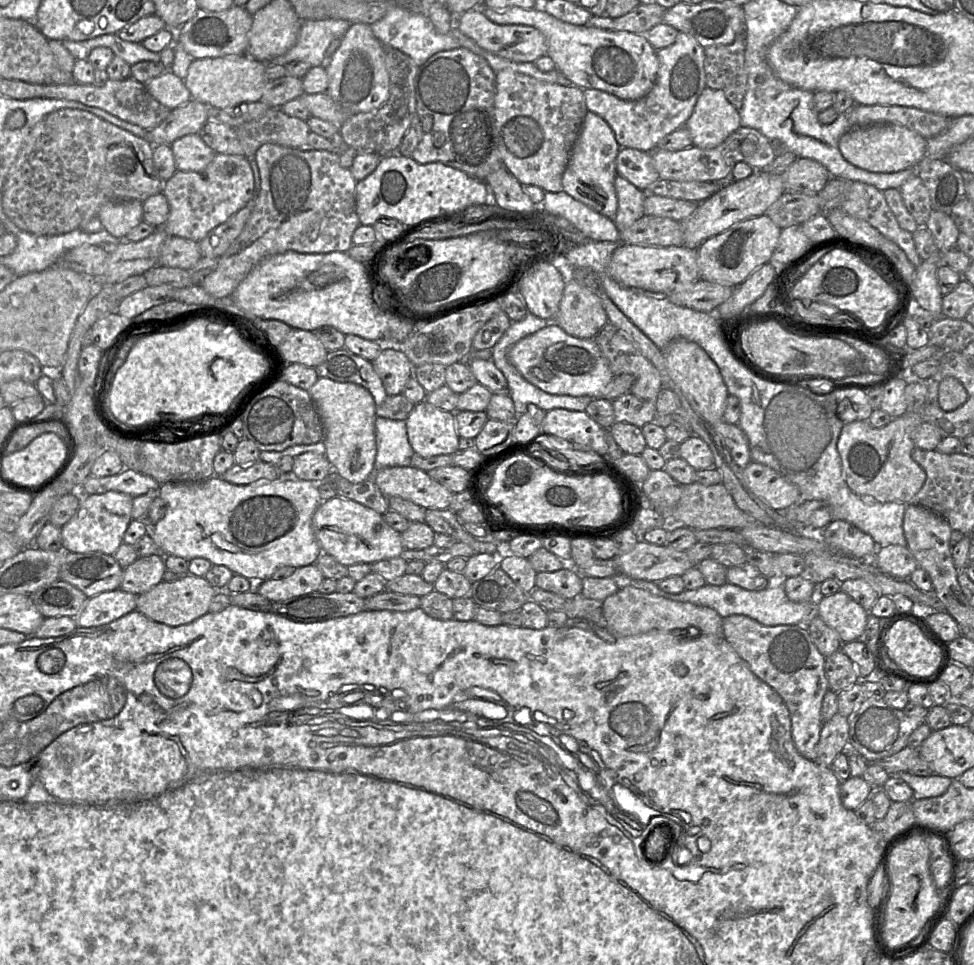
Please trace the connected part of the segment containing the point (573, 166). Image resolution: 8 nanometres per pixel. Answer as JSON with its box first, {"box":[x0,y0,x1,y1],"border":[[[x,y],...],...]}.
{"box":[562,111,620,220],"border":[[[588,111],[562,176],[562,191],[612,220],[615,218],[618,206],[614,180],[617,176],[616,157],[619,150],[620,146],[607,122]]]}

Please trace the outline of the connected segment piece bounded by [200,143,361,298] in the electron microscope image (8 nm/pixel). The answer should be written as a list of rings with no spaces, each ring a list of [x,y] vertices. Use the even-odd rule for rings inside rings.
[[[271,143],[260,146],[253,158],[260,175],[260,192],[255,206],[240,235],[218,258],[216,269],[203,279],[200,286],[214,297],[228,297],[258,263],[270,256],[287,251],[303,254],[348,252],[353,245],[352,235],[361,225],[355,199],[358,181],[350,169],[340,165],[339,157],[327,150],[302,151]]]

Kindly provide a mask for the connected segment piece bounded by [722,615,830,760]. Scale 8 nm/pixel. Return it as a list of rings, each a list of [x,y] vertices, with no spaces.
[[[744,615],[723,618],[723,637],[750,670],[770,686],[787,706],[791,733],[797,751],[808,760],[815,760],[820,740],[821,708],[829,683],[825,674],[825,657],[811,639],[805,625],[764,626]]]

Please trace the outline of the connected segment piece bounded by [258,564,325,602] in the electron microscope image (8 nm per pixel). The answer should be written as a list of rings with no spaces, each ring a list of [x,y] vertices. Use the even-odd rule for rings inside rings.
[[[316,564],[299,567],[290,576],[262,582],[258,593],[271,602],[317,591],[325,579]]]

